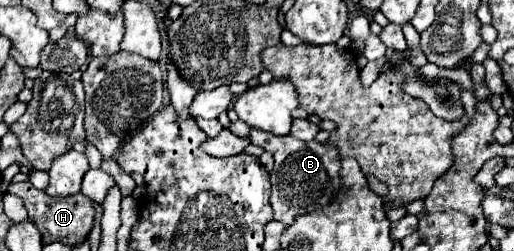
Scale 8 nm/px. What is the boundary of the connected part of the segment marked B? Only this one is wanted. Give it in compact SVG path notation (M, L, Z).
M250 129L248 139L262 147L264 151L272 153L274 169L270 173L272 179L272 209L274 219L286 225L292 225L296 215L310 213L316 207L322 207L334 199L334 193L340 187L340 159L338 151L330 143L316 143L316 141L300 141L292 135L272 137L272 133L260 133L260 129Z

